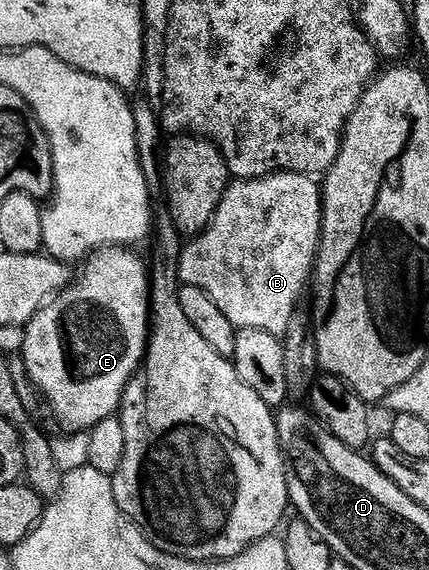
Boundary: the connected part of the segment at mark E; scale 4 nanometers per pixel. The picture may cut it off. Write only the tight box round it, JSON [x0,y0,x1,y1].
[22,246,152,433]

